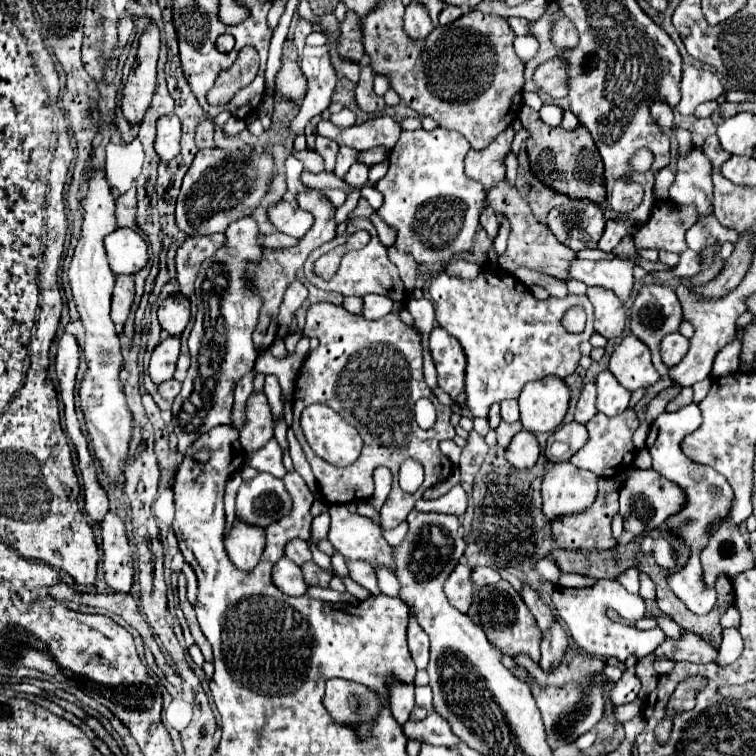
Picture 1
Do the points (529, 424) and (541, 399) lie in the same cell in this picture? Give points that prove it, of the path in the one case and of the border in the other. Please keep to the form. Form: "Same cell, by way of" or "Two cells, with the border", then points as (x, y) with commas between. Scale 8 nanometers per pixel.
Same cell, by way of (540, 413)

